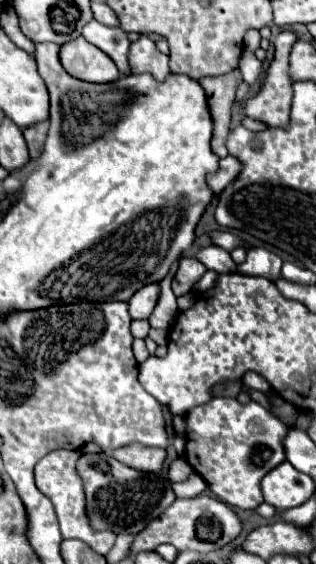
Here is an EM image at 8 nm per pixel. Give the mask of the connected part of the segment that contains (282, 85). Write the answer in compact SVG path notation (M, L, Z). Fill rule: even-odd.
M280 32L274 40L276 54L268 68L266 82L258 96L246 102L246 114L268 128L284 128L290 124L290 106L292 106L292 76L288 68L290 50L298 42L294 32Z

